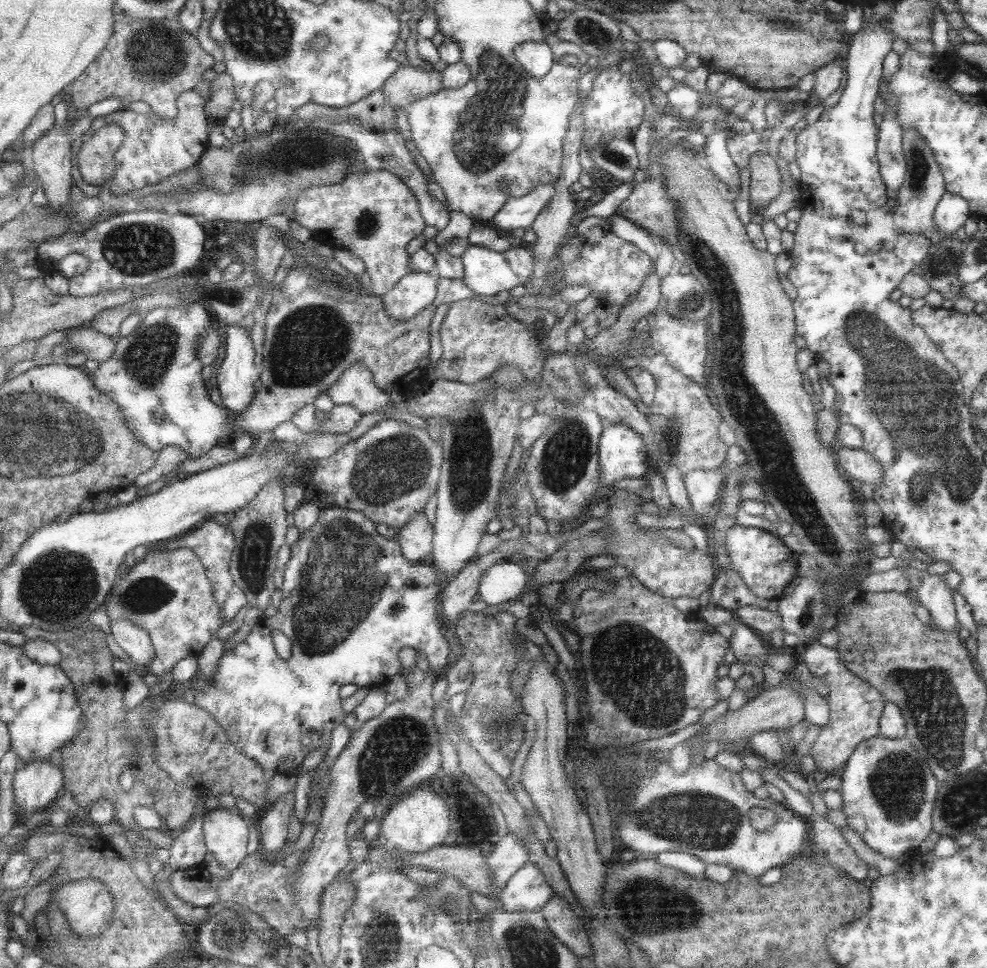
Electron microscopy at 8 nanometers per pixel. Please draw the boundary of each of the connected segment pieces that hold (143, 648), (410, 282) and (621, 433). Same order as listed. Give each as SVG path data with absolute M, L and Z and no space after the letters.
M124 618L111 622L111 632L138 670L144 671L154 661L156 652L151 637L144 628Z
M437 273L407 274L382 296L387 314L397 322L417 317L436 301L439 277Z
M611 424L602 428L598 438L599 485L597 489L607 487L612 490L613 484L623 478L640 478L649 471L647 450L640 434L622 424Z

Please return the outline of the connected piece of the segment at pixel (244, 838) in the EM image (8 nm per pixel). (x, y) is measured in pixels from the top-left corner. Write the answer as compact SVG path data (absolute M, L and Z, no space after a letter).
M215 808L206 812L203 836L209 852L218 864L234 871L243 865L243 852L247 852L249 830L243 826L243 815L237 808Z

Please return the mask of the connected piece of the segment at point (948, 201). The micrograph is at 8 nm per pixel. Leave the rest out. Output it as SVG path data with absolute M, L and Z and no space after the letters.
M945 192L933 209L933 226L941 235L955 233L971 216L968 204L963 198Z

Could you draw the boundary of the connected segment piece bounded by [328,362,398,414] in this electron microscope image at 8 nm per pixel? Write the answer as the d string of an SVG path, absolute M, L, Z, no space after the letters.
M360 362L341 375L329 389L328 396L335 405L354 406L362 414L386 411L398 400L379 388L373 373Z

